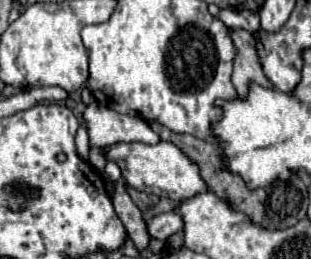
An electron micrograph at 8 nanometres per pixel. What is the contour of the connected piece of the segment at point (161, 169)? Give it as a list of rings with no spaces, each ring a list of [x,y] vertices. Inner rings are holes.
[[[160,141],[156,145],[120,143],[108,151],[108,159],[120,165],[122,177],[130,187],[144,191],[144,193],[154,193],[158,197],[168,197],[174,201],[186,201],[198,193],[208,191],[208,185],[204,183],[200,175],[198,163],[194,163],[174,143],[168,143],[168,141]]]

